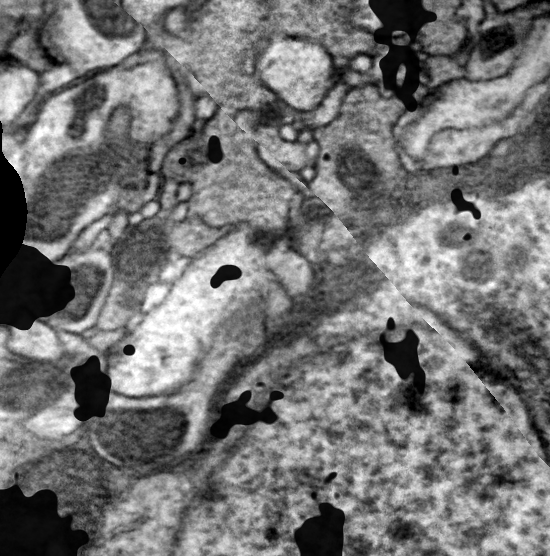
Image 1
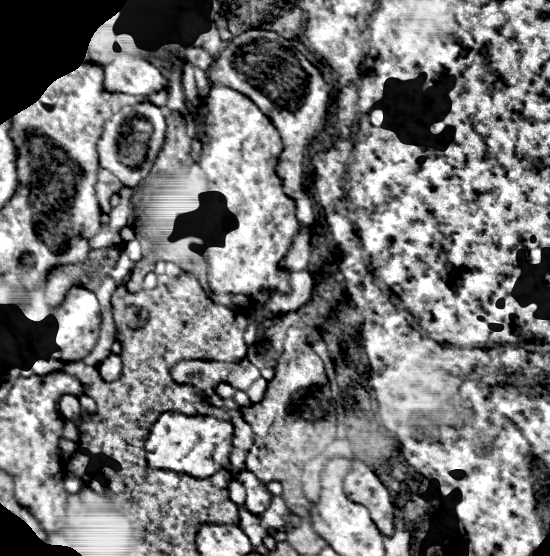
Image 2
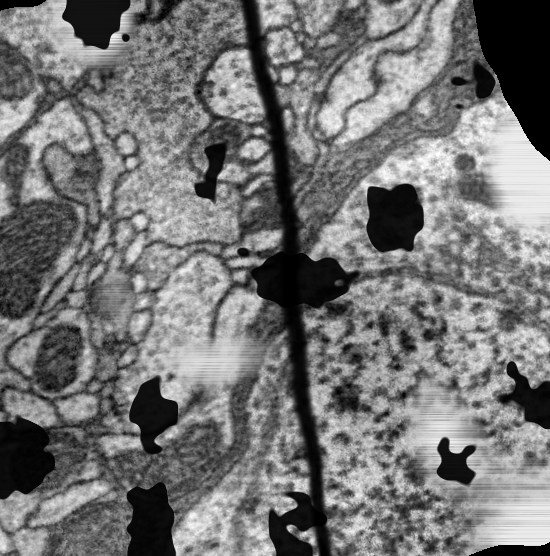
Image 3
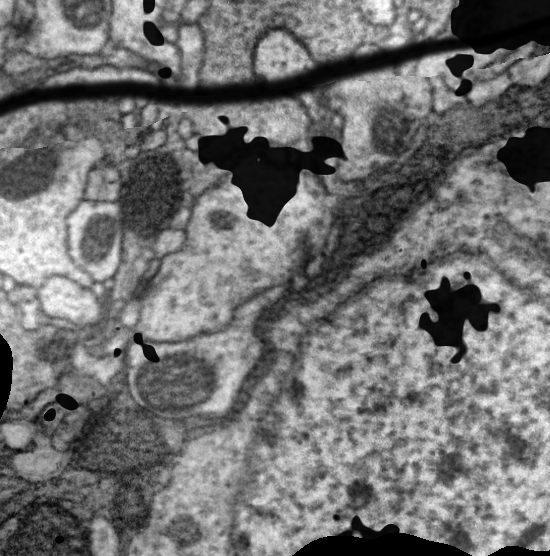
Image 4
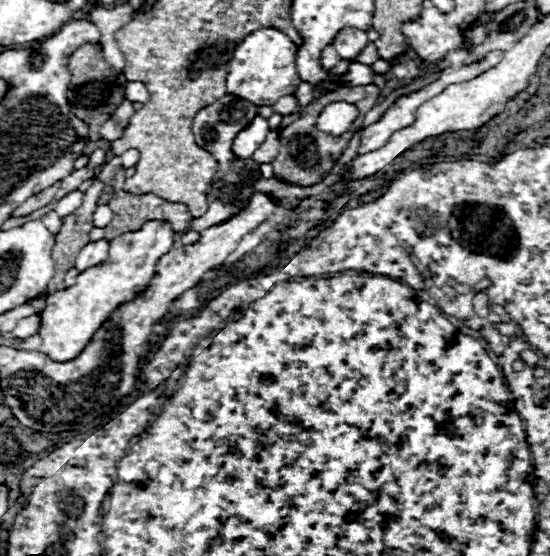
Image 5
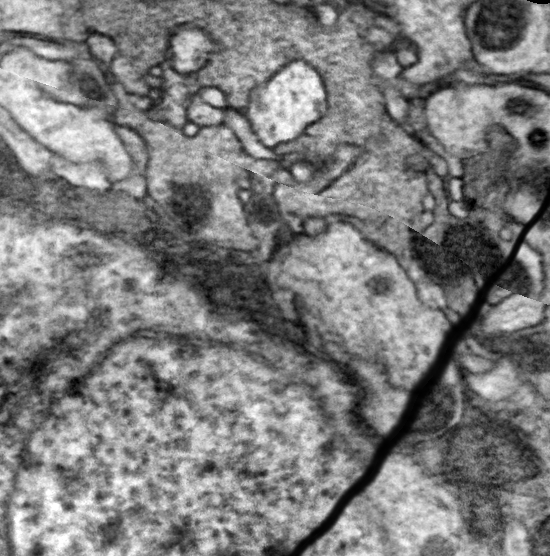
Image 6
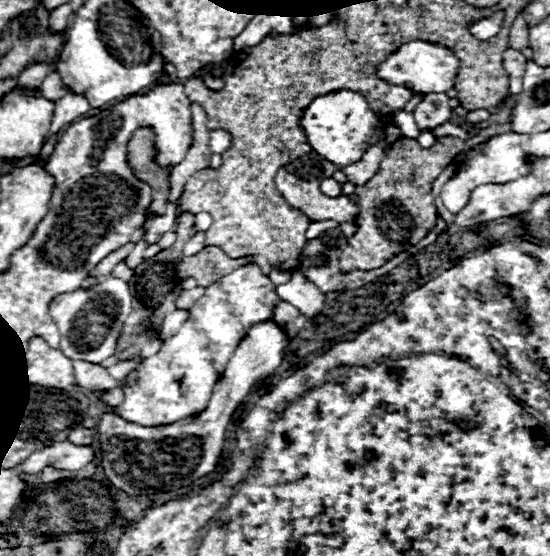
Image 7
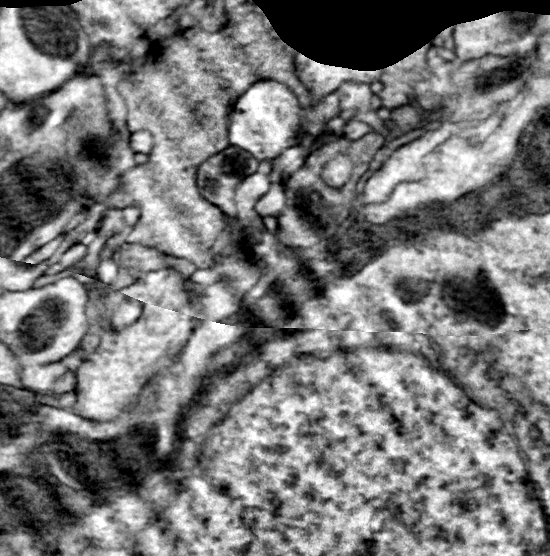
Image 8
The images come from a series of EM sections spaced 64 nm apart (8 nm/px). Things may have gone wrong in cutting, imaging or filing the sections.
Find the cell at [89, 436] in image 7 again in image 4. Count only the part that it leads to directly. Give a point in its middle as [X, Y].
[122, 339]

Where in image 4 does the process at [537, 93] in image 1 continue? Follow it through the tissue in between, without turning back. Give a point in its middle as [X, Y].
[482, 92]

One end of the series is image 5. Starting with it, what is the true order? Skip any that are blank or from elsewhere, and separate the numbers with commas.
5, 8, 3, 7, 1, 2, 6, 4

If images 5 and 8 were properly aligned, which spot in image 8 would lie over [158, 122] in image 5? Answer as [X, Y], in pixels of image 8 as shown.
[160, 174]

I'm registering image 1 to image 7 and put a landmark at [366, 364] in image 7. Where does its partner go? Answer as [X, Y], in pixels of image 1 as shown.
[349, 333]

